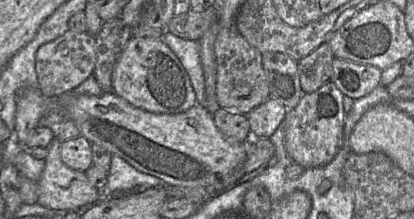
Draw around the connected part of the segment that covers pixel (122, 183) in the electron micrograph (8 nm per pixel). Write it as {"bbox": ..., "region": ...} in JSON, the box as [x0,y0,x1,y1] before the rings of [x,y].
{"bbox":[105,154,162,193],"region":[[[112,154],[105,192],[129,193],[136,189],[149,189],[162,184],[159,178],[139,172],[118,155]]]}

